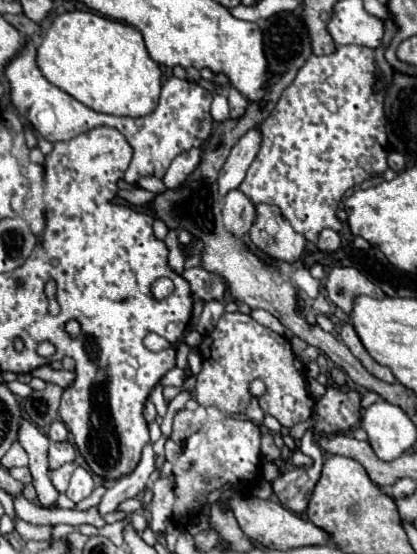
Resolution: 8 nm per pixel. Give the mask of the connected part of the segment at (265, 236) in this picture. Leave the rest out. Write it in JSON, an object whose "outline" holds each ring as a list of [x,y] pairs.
{"outline":[[[257,205],[255,223],[249,231],[251,241],[265,255],[277,261],[295,263],[305,251],[305,237],[295,233],[275,205]]]}

